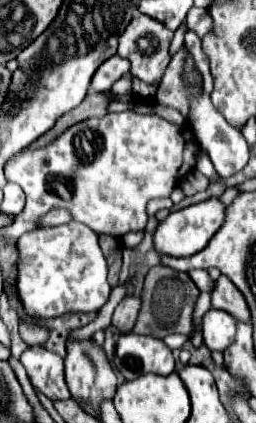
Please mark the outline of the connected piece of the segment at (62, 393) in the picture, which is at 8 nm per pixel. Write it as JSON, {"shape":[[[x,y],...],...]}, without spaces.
{"shape":[[[28,347],[20,361],[36,391],[44,393],[52,401],[72,399],[64,381],[64,361],[60,355],[46,351],[44,347]]]}

